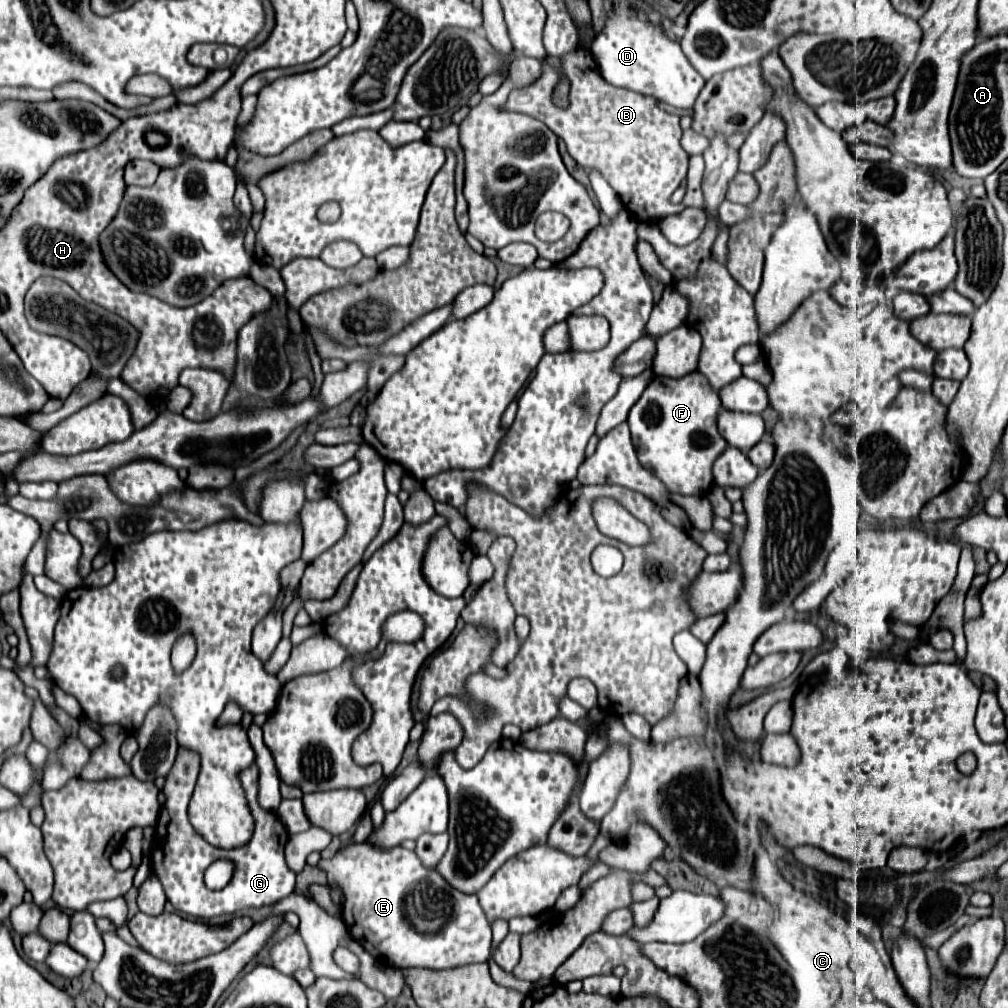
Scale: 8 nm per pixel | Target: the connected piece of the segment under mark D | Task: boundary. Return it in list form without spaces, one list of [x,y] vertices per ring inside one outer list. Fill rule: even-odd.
[[[608,6],[606,28],[594,38],[590,52],[602,78],[612,86],[644,92],[678,110],[692,110],[702,86],[706,84],[682,54],[680,44],[660,34],[660,28],[650,20],[640,20],[630,6]]]

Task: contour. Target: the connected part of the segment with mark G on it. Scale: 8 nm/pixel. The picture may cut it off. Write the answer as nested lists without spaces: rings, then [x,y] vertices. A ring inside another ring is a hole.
[[[180,746],[174,766],[166,774],[166,782],[160,790],[166,796],[166,802],[160,810],[160,818],[156,824],[156,834],[150,844],[148,858],[150,858],[152,874],[158,876],[168,902],[184,914],[192,914],[196,918],[212,918],[222,914],[234,914],[244,908],[270,906],[290,896],[294,892],[296,874],[286,866],[286,860],[284,860],[284,846],[288,842],[288,832],[282,826],[276,812],[268,812],[258,804],[258,776],[260,776],[258,766],[252,764],[240,774],[242,786],[246,790],[250,808],[256,818],[256,830],[252,840],[246,846],[232,848],[232,850],[210,846],[188,822],[188,814],[186,814],[188,800],[193,794],[199,767],[200,756],[194,750]],[[220,858],[234,862],[234,874],[222,890],[210,890],[204,884],[204,870],[214,860],[220,860]]]

